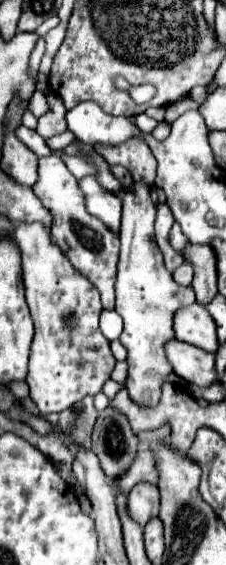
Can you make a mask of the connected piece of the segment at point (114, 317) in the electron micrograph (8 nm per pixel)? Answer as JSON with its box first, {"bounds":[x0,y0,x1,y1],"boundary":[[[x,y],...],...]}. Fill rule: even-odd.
{"bounds":[101,310,123,340],"boundary":[[[103,310],[101,312],[101,332],[107,340],[119,340],[123,330],[123,320],[115,310]]]}

